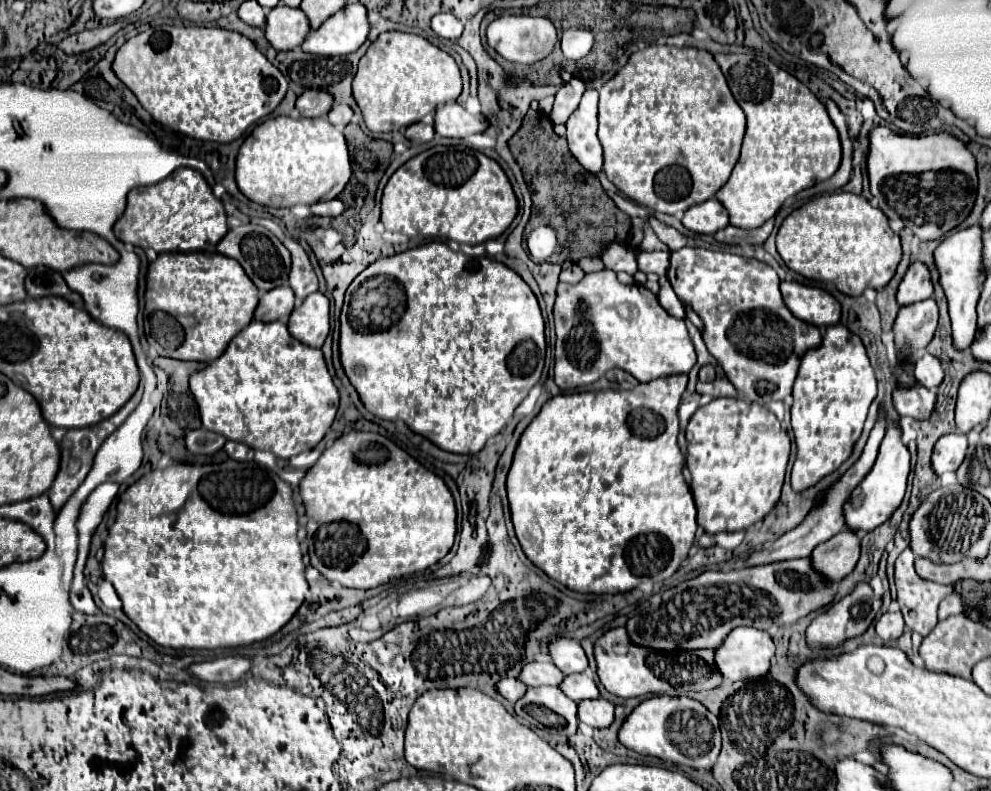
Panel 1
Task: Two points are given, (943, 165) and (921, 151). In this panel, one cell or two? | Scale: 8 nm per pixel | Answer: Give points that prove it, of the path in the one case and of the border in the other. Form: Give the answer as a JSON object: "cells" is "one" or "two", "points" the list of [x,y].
{"cells":"one","points":[[931,162]]}

